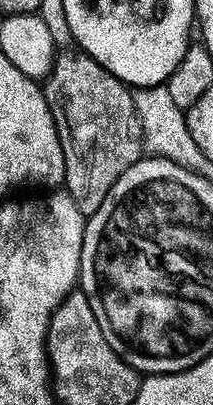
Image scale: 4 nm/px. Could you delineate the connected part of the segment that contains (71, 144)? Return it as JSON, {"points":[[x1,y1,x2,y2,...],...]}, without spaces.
{"points":[[60,54,45,83,45,94,51,104,51,112,59,130,61,149,65,157,65,183,71,196,77,201,84,217,90,217,101,209,101,201,109,193,109,189,139,159,144,158,143,130,137,117,135,97,132,88,123,83,116,75,111,75,90,55]]}

